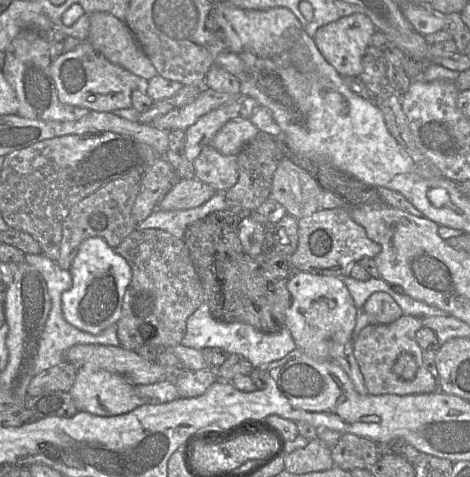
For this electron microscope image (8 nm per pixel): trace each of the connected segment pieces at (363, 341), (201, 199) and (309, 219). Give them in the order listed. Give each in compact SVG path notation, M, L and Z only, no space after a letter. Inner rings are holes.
M402 315L390 324L368 324L357 336L353 344L353 355L370 395L394 394L398 396L433 393L438 390L438 381L427 369L422 350L416 342L416 332L423 327L421 318ZM402 353L414 356L418 370L412 380L404 380L393 372L395 361Z
M196 177L177 178L156 209L165 211L198 207L213 197L216 190Z
M343 207L319 209L298 219L298 246L289 257L293 272L322 276L345 277L350 267L363 258L375 258L381 246L368 238L365 229L356 223Z

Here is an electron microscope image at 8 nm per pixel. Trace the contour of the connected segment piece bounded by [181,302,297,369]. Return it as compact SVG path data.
M203 302L188 318L187 329L181 345L203 350L204 348L222 348L230 354L240 354L250 361L254 368L266 369L274 361L284 358L297 348L288 328L284 327L277 333L266 334L244 323L222 323L213 318L209 306Z

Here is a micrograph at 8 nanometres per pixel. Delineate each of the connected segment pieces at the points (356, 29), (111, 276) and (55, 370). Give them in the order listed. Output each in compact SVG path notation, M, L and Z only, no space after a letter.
M354 13L320 27L314 42L341 76L359 76L362 58L376 28L364 13Z
M100 237L83 241L70 267L72 287L62 293L65 320L81 331L93 335L116 324L120 318L124 294L131 282L132 271L127 261Z
M63 361L34 375L29 383L27 395L35 397L45 391L69 392L75 382L77 369L77 366Z

